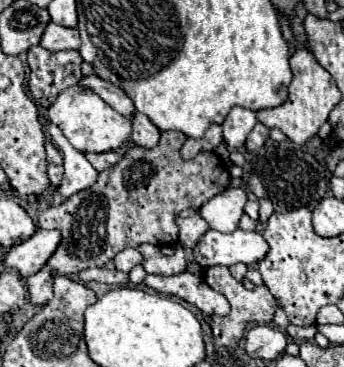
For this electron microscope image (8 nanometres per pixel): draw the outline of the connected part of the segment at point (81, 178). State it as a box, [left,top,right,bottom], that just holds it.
[46,123,98,199]

